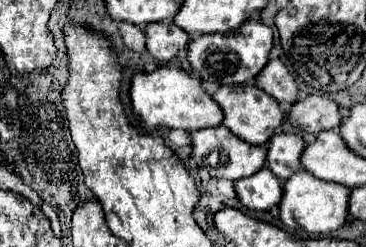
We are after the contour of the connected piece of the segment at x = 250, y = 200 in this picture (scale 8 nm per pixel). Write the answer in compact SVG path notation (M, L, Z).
M264 166L256 174L236 180L234 190L248 210L270 210L280 202L282 182Z

